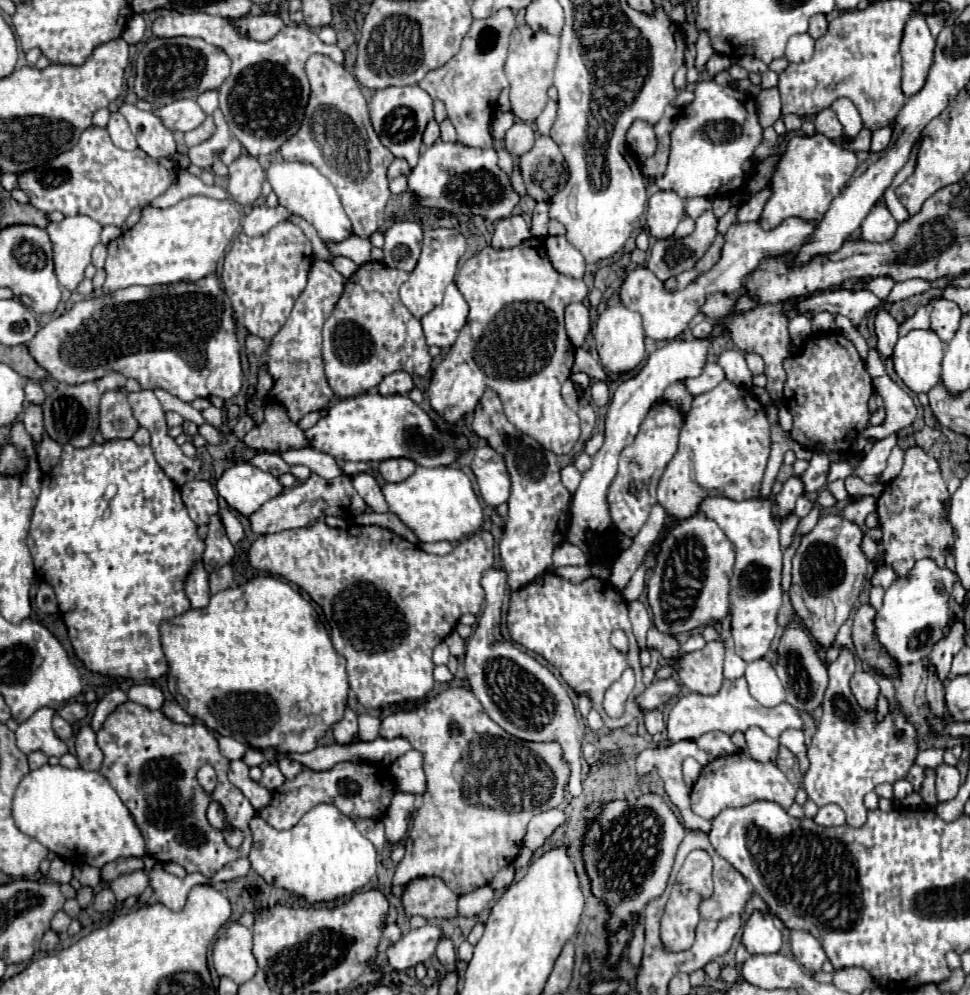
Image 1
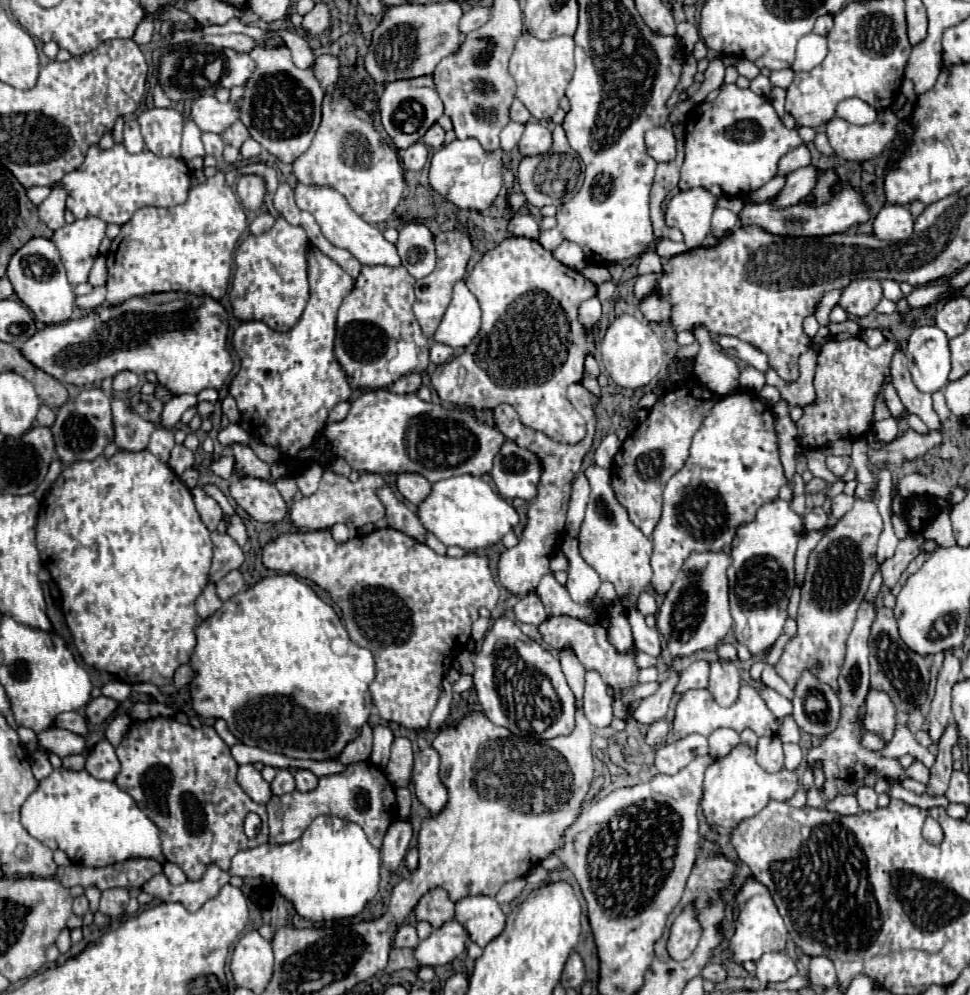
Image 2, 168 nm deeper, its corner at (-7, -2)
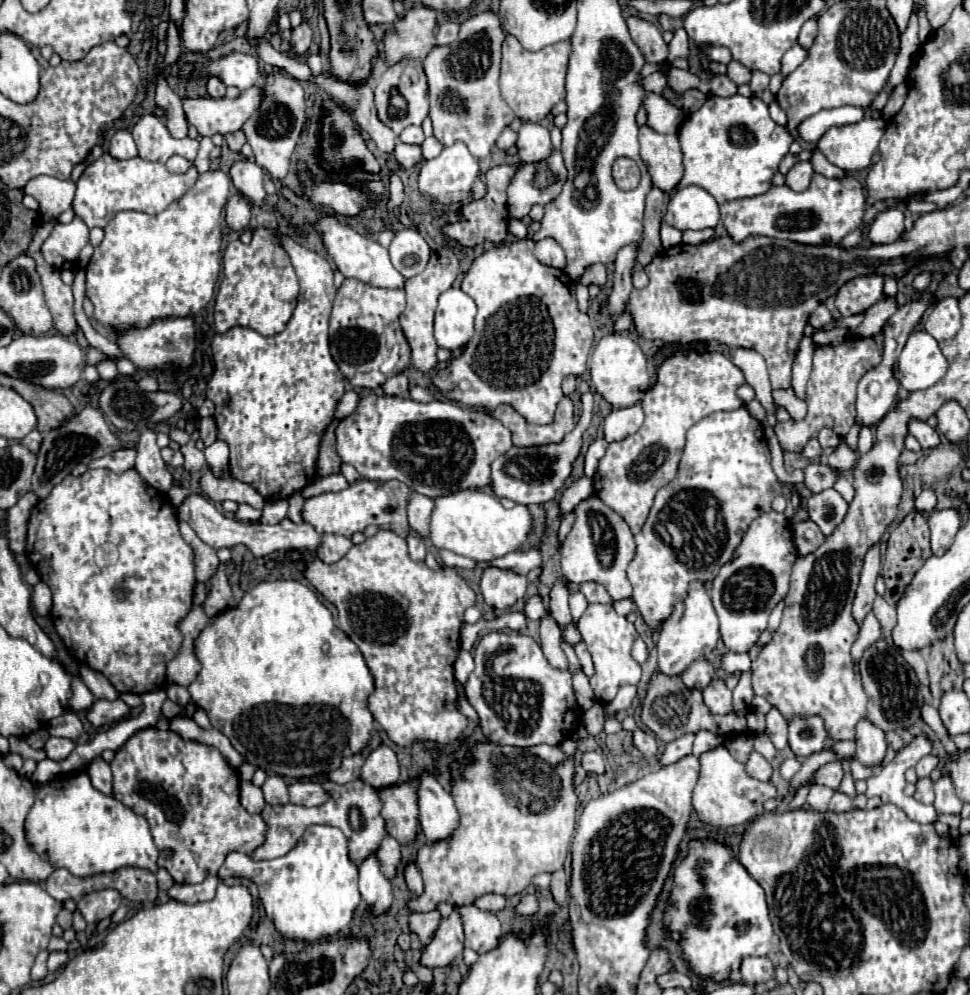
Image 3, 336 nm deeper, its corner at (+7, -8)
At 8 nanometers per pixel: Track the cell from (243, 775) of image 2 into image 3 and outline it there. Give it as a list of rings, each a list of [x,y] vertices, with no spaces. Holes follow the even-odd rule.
[[[241,781],[239,783],[239,797],[241,797],[241,805],[249,811],[249,813],[261,813],[265,807],[265,799],[259,787],[255,787],[253,783]]]

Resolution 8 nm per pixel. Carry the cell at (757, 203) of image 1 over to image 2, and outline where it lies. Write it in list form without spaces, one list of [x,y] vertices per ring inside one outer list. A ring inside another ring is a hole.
[[[807,165],[789,173],[787,185],[777,195],[779,205],[795,205],[795,201],[801,201],[803,197],[807,197],[817,183],[817,175],[819,175],[819,169],[815,165]]]

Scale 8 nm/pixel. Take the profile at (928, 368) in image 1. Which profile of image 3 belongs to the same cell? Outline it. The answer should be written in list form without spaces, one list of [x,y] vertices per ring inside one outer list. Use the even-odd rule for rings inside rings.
[[[913,331],[897,361],[899,383],[909,393],[935,385],[947,371],[937,341],[927,331]]]

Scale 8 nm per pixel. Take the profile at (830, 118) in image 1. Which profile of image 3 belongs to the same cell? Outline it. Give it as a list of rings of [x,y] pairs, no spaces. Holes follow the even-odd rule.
[[[865,117],[855,125],[831,127],[819,141],[819,151],[829,163],[843,171],[861,171],[871,165],[873,153],[877,151],[879,139],[885,131],[885,121]]]

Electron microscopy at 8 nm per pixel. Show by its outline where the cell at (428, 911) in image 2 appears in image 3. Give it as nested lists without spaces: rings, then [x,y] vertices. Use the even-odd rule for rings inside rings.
[[[429,911],[429,913],[411,913],[409,917],[409,929],[413,933],[417,933],[421,945],[427,945],[435,933],[435,929],[439,927],[441,915],[439,911]]]

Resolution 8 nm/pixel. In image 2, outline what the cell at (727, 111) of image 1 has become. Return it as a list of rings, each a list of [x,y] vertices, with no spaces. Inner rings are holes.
[[[721,85],[721,91],[715,101],[705,101],[693,111],[693,119],[685,123],[685,163],[681,167],[679,189],[705,187],[715,195],[747,197],[751,191],[763,187],[777,175],[779,159],[799,147],[803,141],[797,135],[797,129],[787,129],[779,119],[767,97],[755,95],[751,89],[739,89],[737,85]]]

